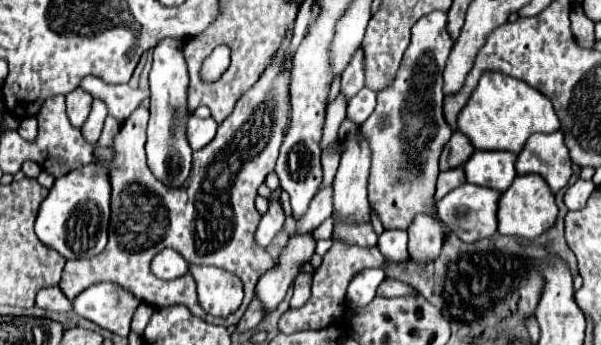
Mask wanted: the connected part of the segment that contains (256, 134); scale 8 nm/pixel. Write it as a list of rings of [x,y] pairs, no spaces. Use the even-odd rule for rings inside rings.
[[[291,34],[287,36],[287,40],[283,42],[281,50],[277,52],[277,58],[271,62],[271,66],[263,72],[263,76],[257,80],[257,84],[239,98],[239,102],[235,104],[235,110],[231,112],[231,116],[227,116],[223,120],[223,124],[217,130],[217,136],[211,140],[211,144],[207,144],[205,148],[201,148],[199,152],[193,152],[193,168],[191,174],[185,182],[185,186],[181,188],[167,188],[163,186],[149,170],[147,162],[145,162],[145,128],[147,128],[147,120],[149,120],[149,110],[145,106],[139,106],[125,124],[121,124],[119,136],[113,142],[115,148],[115,162],[111,164],[111,224],[109,224],[109,244],[105,246],[103,254],[91,258],[91,260],[67,260],[65,268],[63,268],[63,276],[59,282],[61,292],[73,300],[77,294],[81,294],[83,290],[87,290],[91,284],[99,284],[99,282],[111,282],[121,286],[123,290],[129,290],[131,294],[135,294],[135,298],[159,308],[159,306],[169,306],[169,304],[183,304],[191,310],[191,314],[195,314],[197,318],[203,318],[205,322],[211,324],[219,324],[219,326],[233,326],[241,320],[243,312],[247,310],[251,298],[253,298],[253,288],[257,284],[257,280],[275,266],[273,258],[259,246],[255,246],[253,242],[253,232],[259,224],[259,214],[255,210],[255,196],[257,196],[257,188],[263,184],[265,176],[269,172],[273,172],[275,168],[275,160],[279,154],[279,146],[283,142],[283,128],[287,126],[287,98],[289,98],[289,68],[291,64],[287,64],[287,68],[283,70],[283,54],[289,48],[289,40]],[[163,248],[173,248],[177,250],[189,264],[207,264],[207,266],[219,266],[227,272],[233,272],[235,276],[241,278],[243,286],[245,286],[245,298],[243,304],[237,312],[233,312],[227,318],[213,318],[209,314],[203,312],[203,308],[199,306],[196,291],[196,283],[191,275],[184,275],[179,280],[173,282],[163,282],[157,280],[151,274],[151,260],[153,256],[163,250]]]

